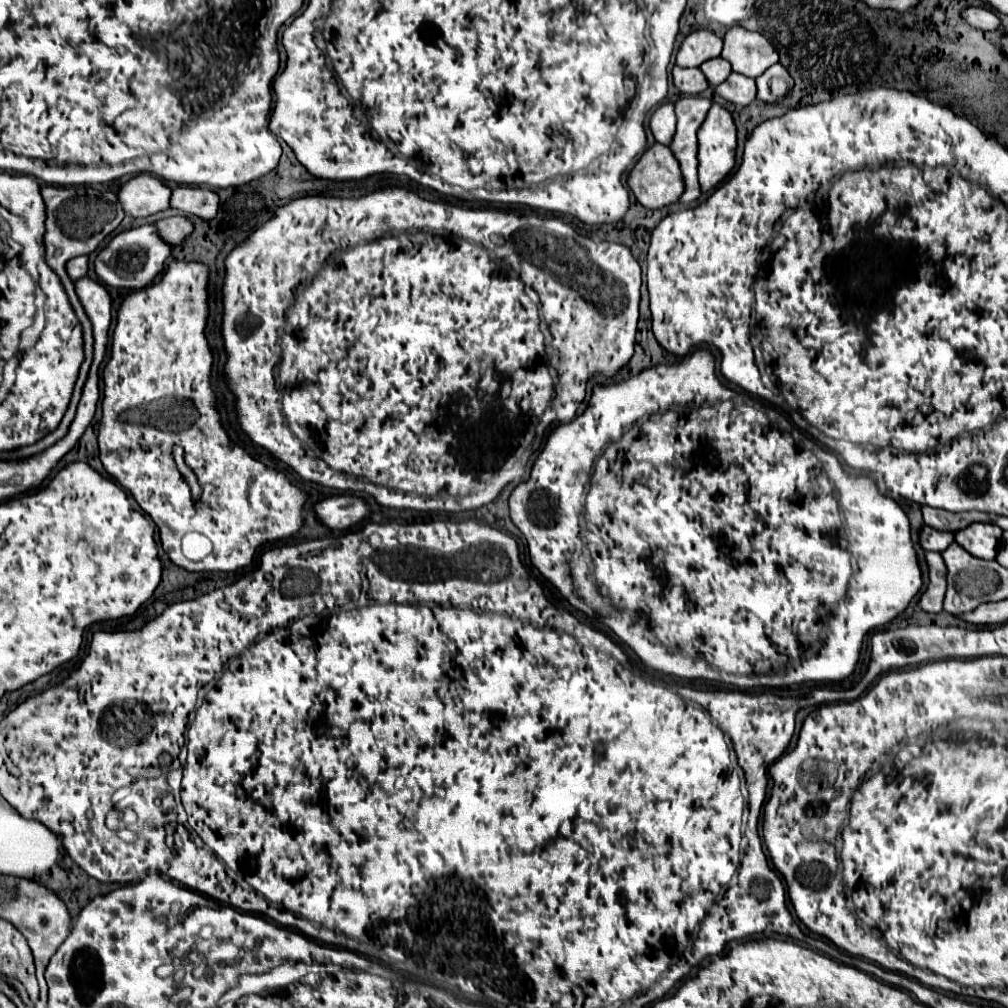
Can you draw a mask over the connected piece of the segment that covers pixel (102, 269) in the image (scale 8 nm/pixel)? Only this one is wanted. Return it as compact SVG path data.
M141 225L137 229L123 231L111 239L111 243L97 255L95 271L105 285L111 287L127 287L127 289L143 289L153 283L153 279L167 267L167 259L171 257L173 247L155 233L155 225Z

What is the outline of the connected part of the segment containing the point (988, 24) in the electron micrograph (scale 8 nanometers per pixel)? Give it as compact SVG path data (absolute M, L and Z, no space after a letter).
M969 7L963 11L963 17L969 25L973 25L975 29L981 29L981 31L997 31L1001 27L1001 19L989 9Z

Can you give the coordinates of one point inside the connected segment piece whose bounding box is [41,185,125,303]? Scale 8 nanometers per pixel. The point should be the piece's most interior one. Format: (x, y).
(74, 227)

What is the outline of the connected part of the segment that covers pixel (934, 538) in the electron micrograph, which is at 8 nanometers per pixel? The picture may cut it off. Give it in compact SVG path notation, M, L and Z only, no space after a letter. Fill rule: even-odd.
M923 527L921 531L921 547L925 551L943 551L955 541L955 535L951 531L937 531L931 527Z

